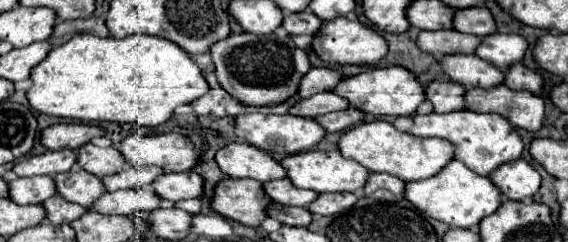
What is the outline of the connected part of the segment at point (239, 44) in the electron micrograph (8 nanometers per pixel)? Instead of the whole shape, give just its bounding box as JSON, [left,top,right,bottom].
[209,33,311,105]

